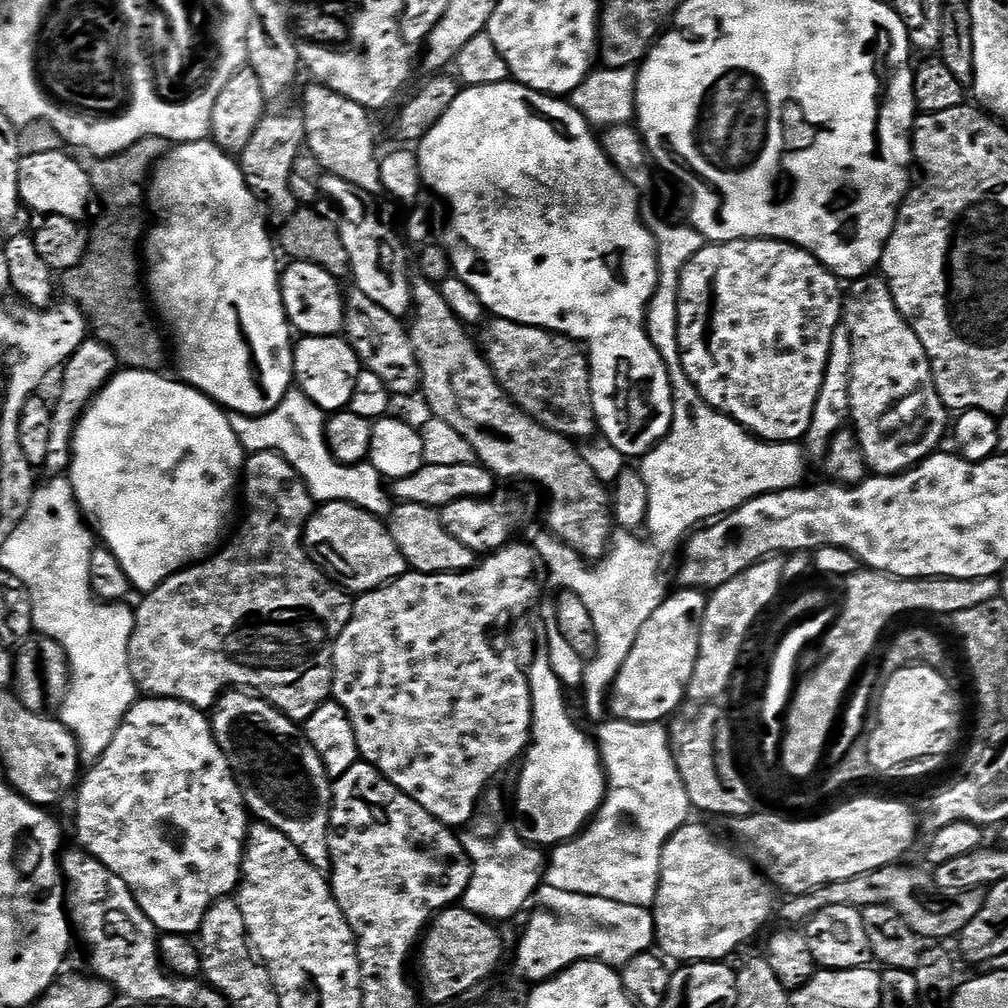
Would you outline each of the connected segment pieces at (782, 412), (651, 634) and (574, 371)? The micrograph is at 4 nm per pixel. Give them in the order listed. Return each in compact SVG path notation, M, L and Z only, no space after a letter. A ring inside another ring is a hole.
M735 240L725 244L705 243L694 258L680 271L680 289L678 290L678 342L680 343L680 361L698 390L700 397L710 407L727 414L731 420L737 420L754 436L762 440L772 440L775 444L790 444L803 441L810 430L810 418L814 418L814 402L818 402L818 390L822 390L822 378L826 374L826 362L830 358L830 342L842 324L845 293L842 281L827 266L818 262L807 250L796 244L787 244L785 240Z
M680 588L646 618L646 626L642 626L634 642L634 650L630 650L626 662L622 662L622 670L618 670L612 684L610 705L615 719L659 724L671 717L680 703L685 703L694 662L698 662L700 623L707 605L708 596L703 591Z
M495 318L489 319L483 328L484 333L478 336L478 340L488 365L492 367L497 382L504 387L504 393L523 412L573 442L597 435L592 374L585 349L577 341L558 332L548 332L545 328Z

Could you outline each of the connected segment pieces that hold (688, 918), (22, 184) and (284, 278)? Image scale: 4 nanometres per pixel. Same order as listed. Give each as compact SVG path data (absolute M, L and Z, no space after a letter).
M695 822L681 826L666 842L662 850L658 894L651 911L653 921L656 923L655 943L669 961L727 961L729 959L727 956L735 948L742 947L771 916L774 916L773 889L758 871L755 863L747 855L744 856L739 856L730 845L723 844L706 825L695 824Z
M67 151L48 154L21 156L18 166L18 190L20 203L25 209L40 212L41 217L61 216L84 222L94 204L92 183L83 163L77 162L72 168L72 160Z
M298 260L287 266L280 273L280 293L288 323L301 337L341 335L346 315L346 292L340 289L341 281L310 262Z

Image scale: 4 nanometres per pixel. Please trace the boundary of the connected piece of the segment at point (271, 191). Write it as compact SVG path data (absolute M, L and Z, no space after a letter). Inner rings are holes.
M299 111L276 112L273 116L272 113L265 114L258 130L254 130L254 138L250 138L250 142L246 142L246 146L238 153L238 163L246 182L257 197L265 201L280 200L286 196L288 180L297 167L296 159L305 148L304 117Z

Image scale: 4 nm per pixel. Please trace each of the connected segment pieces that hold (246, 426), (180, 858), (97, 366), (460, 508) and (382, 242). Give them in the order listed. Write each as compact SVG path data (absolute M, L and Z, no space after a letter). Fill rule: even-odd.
M289 390L282 398L282 402L274 410L261 416L243 416L237 412L228 417L230 430L238 434L238 442L245 453L278 452L306 482L308 493L313 501L329 504L339 500L347 500L349 504L366 510L372 516L381 518L391 513L394 504L388 501L388 492L384 477L374 470L374 466L367 462L348 465L340 464L332 456L325 436L325 413L320 411L306 394L299 390Z
M157 696L137 699L118 726L114 742L106 746L106 754L102 754L102 758L83 773L75 796L76 836L80 839L77 840L79 847L94 858L98 858L110 870L114 870L114 874L118 874L118 878L122 878L122 882L126 882L126 886L132 888L138 906L142 906L146 918L154 922L157 933L173 932L187 937L199 933L206 910L210 910L214 902L231 897L239 889L240 878L244 871L244 845L248 843L250 813L247 804L244 803L240 783L236 781L230 762L218 746L216 736L212 732L211 719L201 709L186 702L163 700Z
M89 338L70 354L70 358L62 366L60 376L60 397L52 404L50 418L50 454L46 454L46 462L42 466L48 474L64 474L72 466L72 440L76 437L76 428L83 418L84 412L95 400L97 394L112 381L121 367L119 358L110 346L97 338Z
M508 492L504 500L497 498L452 498L447 501L438 515L446 534L458 538L462 546L477 554L491 554L503 548L513 539L512 536L532 516L536 496L532 492Z
M327 174L321 177L318 180L321 193L340 207L338 227L342 246L346 246L351 279L356 279L355 291L366 294L370 302L378 302L382 310L401 318L407 317L412 310L412 280L408 276L409 249L405 241L399 235L396 237L382 221L368 220L365 197L350 182Z

